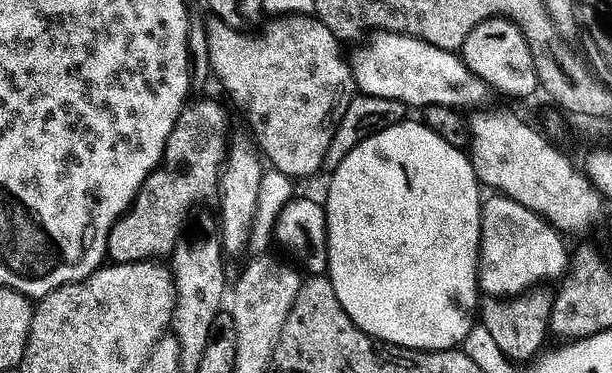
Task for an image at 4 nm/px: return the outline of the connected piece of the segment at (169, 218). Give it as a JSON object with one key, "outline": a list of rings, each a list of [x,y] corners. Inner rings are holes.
{"outline":[[[196,100],[182,109],[168,138],[164,163],[146,179],[134,205],[112,230],[106,251],[113,263],[141,264],[169,257],[179,247],[191,223],[194,204],[219,195],[220,188],[214,185],[218,136],[210,132],[210,124],[214,124],[214,128],[230,128],[230,120],[224,105],[214,100]]]}

